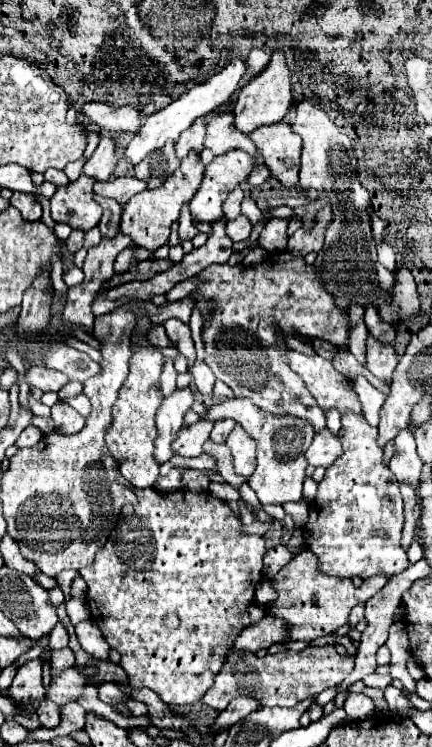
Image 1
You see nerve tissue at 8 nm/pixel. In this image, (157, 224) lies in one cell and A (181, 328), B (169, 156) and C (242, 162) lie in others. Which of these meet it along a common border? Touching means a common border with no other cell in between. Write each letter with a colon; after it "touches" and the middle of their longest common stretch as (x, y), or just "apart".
A: apart
B: touches (166, 178)
C: touches (199, 185)

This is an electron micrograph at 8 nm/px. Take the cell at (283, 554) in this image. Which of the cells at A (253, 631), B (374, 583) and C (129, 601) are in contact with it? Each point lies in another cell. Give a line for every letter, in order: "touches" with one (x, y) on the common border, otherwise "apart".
A: apart
B: touches (281, 568)
C: touches (262, 564)

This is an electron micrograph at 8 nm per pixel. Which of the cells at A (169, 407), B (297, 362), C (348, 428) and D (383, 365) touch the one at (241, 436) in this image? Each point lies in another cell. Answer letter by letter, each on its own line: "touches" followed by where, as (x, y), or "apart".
A: apart
B: apart
C: apart
D: apart

